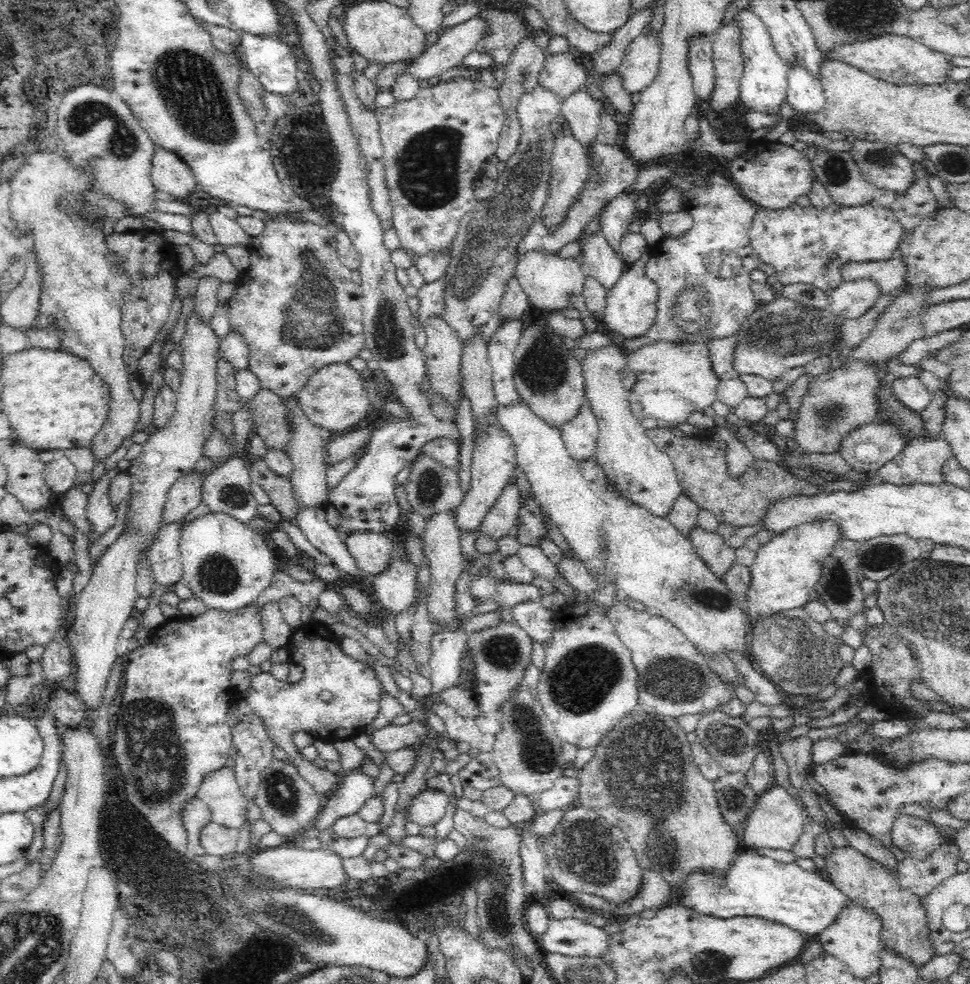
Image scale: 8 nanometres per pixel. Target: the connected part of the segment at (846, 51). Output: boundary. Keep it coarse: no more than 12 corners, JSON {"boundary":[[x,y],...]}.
{"boundary":[[897,34],[825,57],[896,86],[948,82],[949,55]]}

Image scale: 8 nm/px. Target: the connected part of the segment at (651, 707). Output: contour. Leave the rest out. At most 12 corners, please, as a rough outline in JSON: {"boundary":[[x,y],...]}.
{"boundary":[[622,598],[638,706],[678,718],[736,698],[672,622]]}

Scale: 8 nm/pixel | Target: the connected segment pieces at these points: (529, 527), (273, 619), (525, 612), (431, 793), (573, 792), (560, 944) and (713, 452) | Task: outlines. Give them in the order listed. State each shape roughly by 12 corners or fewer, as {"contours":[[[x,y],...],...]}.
{"contours":[[[524,495],[519,508],[517,541],[538,545],[547,537],[543,509]],[[279,602],[256,610],[263,640],[278,650],[290,644],[294,632],[284,621]],[[524,602],[510,612],[535,641],[552,640],[554,610]],[[426,787],[411,796],[410,822],[434,826],[446,814],[448,794]],[[558,778],[533,798],[537,813],[577,804],[579,780]],[[549,917],[543,952],[601,958],[609,935],[574,917]],[[646,434],[682,492],[727,526],[754,526],[774,502],[820,492],[754,459],[730,476],[722,440]]]}

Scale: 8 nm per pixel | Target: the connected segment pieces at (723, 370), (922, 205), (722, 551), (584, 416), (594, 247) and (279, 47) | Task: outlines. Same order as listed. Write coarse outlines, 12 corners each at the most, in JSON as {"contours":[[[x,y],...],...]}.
{"contours":[[[736,335],[709,343],[712,370],[720,380],[739,378]],[[912,162],[915,179],[896,193],[891,210],[910,233],[940,208],[926,167]],[[696,525],[688,537],[708,569],[723,579],[736,558],[719,533]],[[586,400],[559,427],[574,460],[595,456],[599,426]],[[602,233],[583,240],[586,274],[606,290],[627,267]],[[243,33],[246,66],[269,94],[293,100],[296,57],[280,37]]]}

